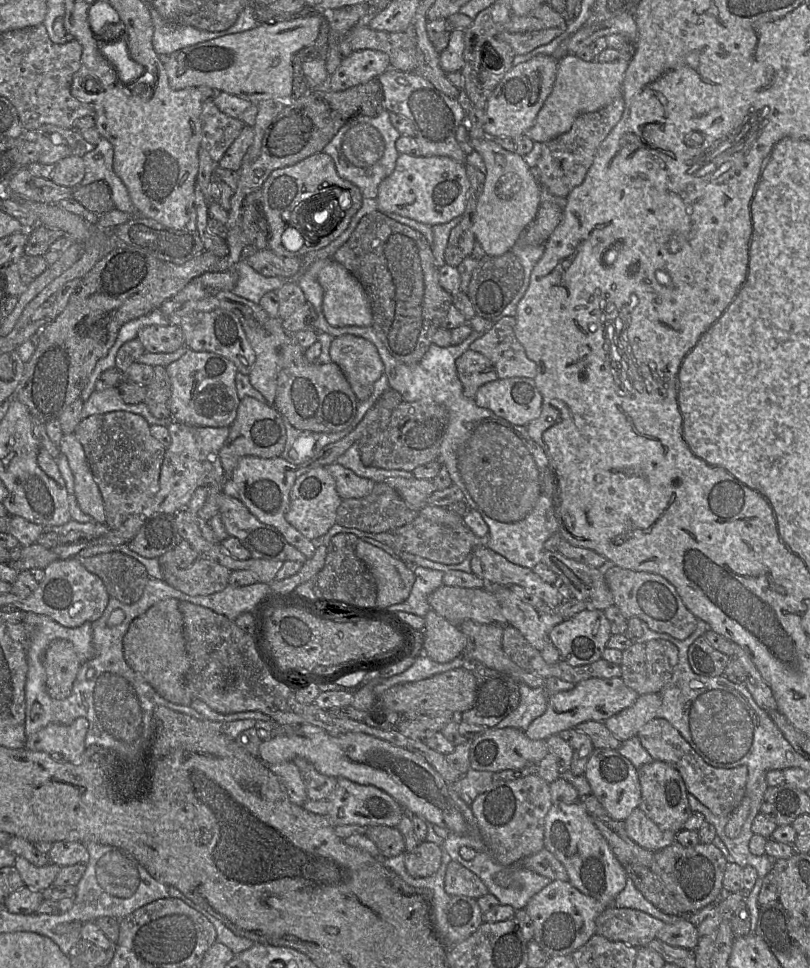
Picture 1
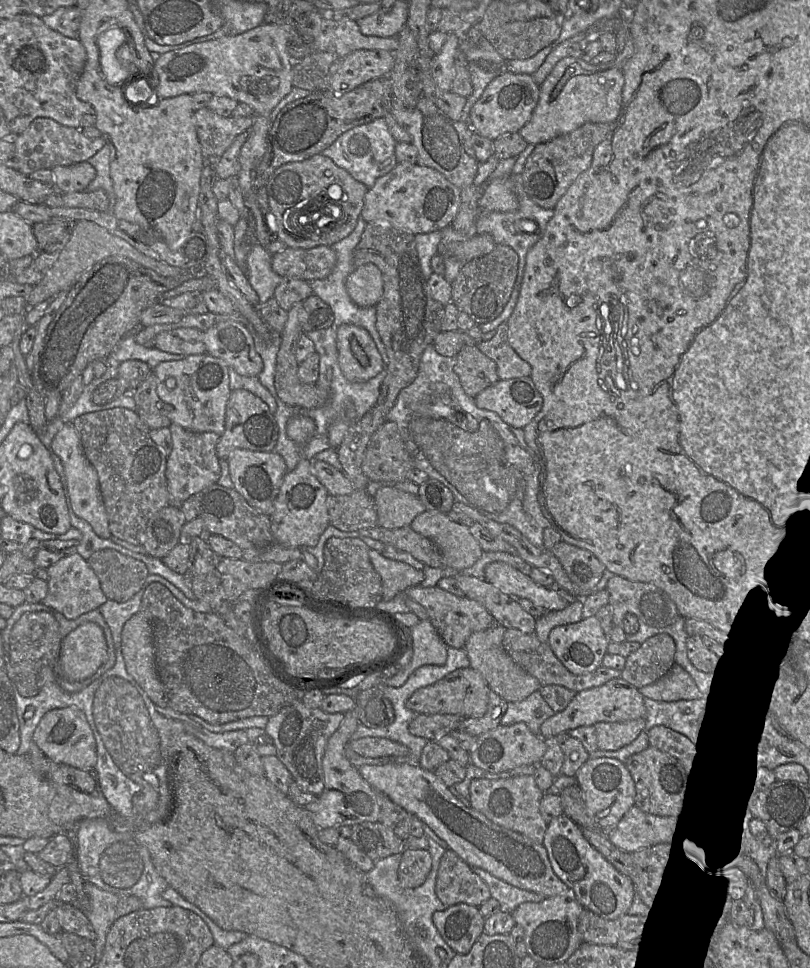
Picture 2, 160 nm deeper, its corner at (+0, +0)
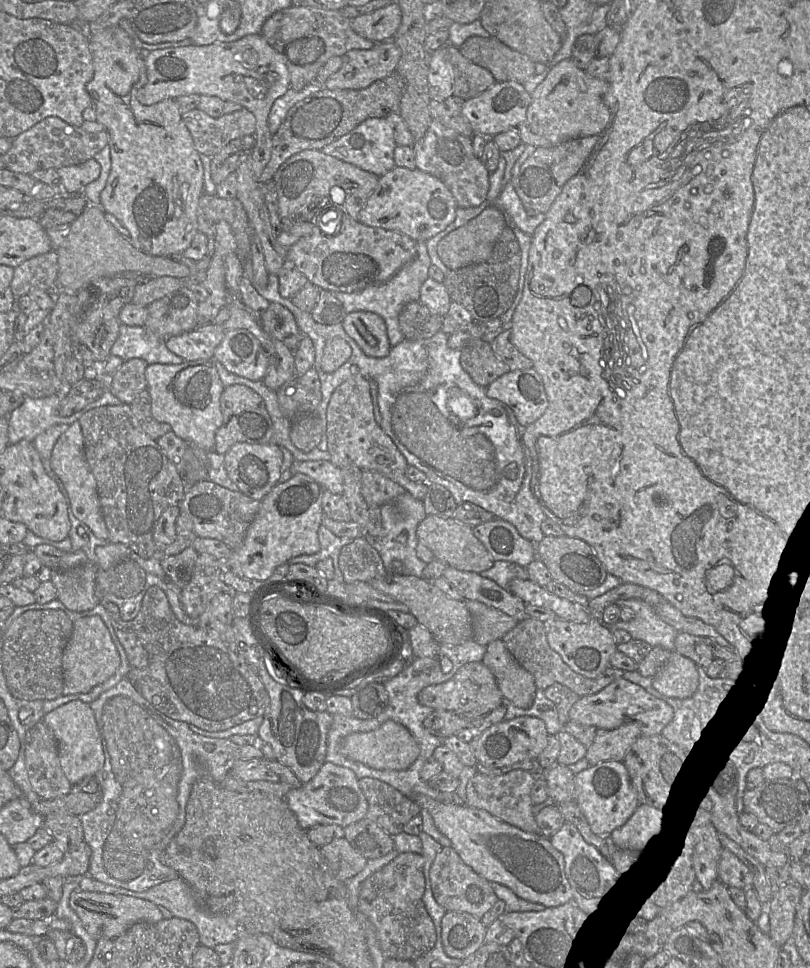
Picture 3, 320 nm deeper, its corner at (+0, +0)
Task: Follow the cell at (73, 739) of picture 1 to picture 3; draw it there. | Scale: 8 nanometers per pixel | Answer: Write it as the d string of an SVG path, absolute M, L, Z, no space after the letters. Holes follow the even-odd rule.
M73 700L53 709L43 717L58 743L60 765L71 785L88 776L95 776L104 766L102 736L90 705Z

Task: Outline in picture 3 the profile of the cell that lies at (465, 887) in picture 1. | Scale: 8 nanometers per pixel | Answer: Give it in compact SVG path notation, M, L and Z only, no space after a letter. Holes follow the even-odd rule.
M452 846L441 848L431 865L429 876L433 897L446 912L464 912L481 919L498 901L490 882L466 865Z

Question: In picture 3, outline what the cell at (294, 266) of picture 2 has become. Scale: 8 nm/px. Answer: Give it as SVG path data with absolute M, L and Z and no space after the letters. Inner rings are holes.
M337 207L332 210L339 215L335 234L326 235L313 223L313 233L299 238L287 249L287 259L294 262L308 281L320 290L351 293L382 284L416 256L417 242L409 236L381 227L367 226Z

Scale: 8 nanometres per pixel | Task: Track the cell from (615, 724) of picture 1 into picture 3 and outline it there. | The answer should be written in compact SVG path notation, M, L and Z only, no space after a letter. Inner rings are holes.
M625 723L612 730L597 729L585 759L590 765L607 760L622 761L641 735L638 726L633 723Z

